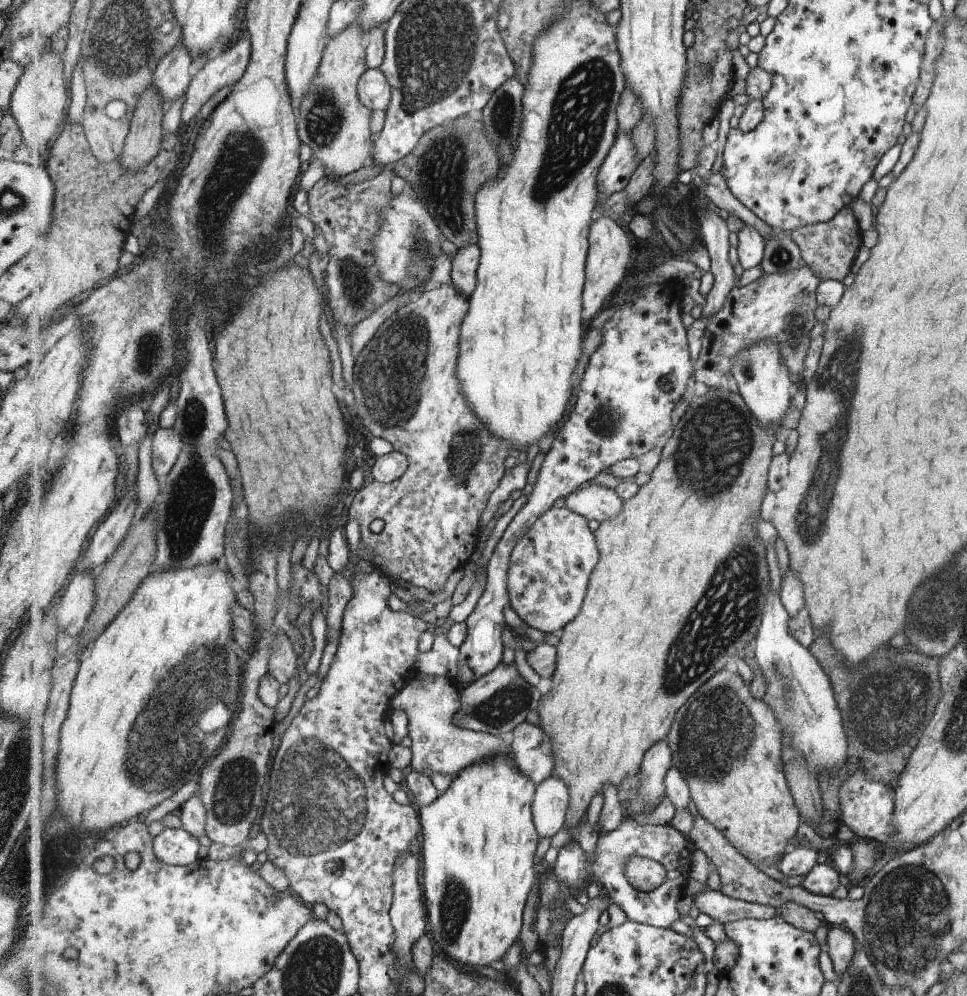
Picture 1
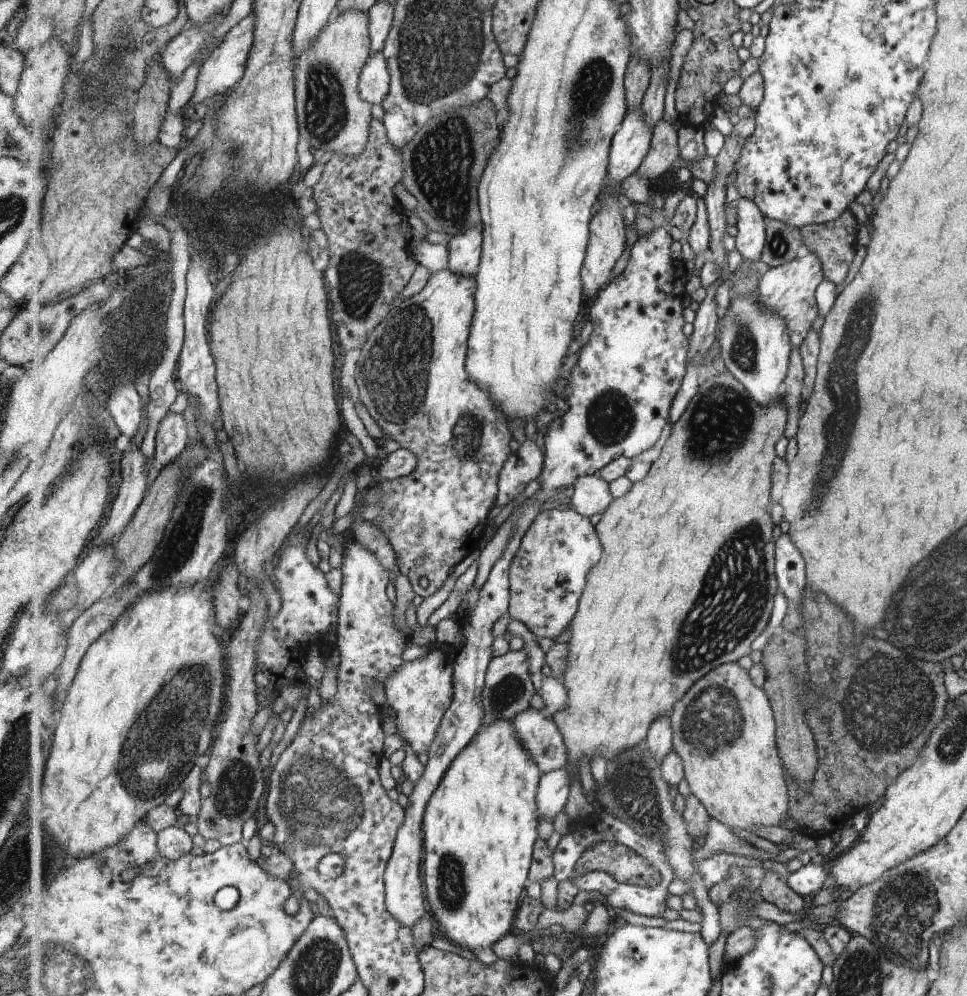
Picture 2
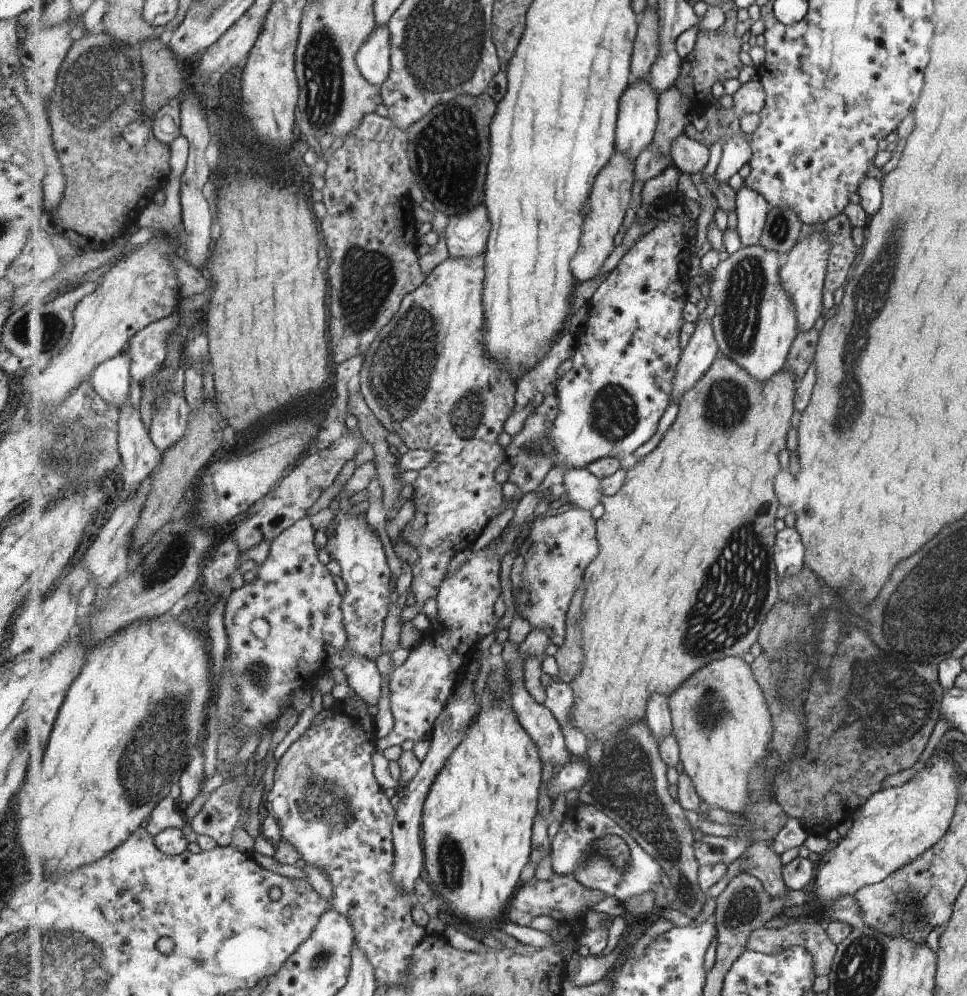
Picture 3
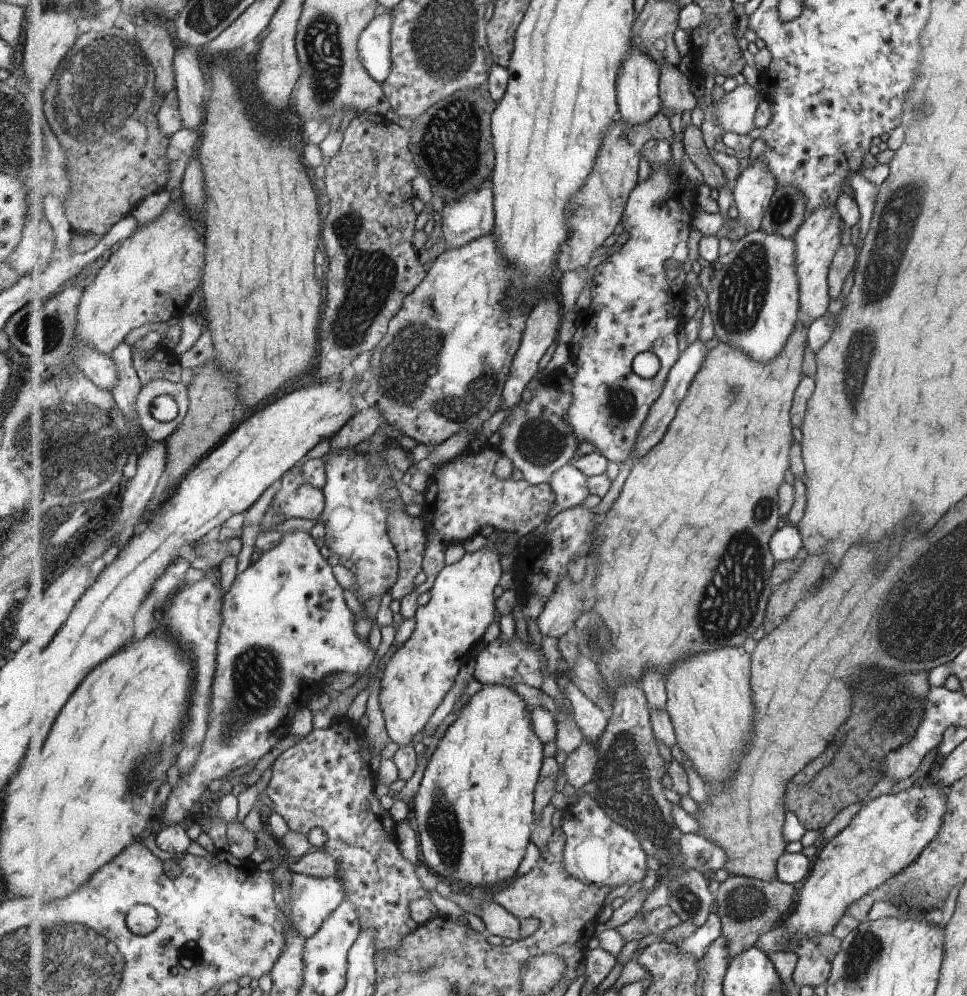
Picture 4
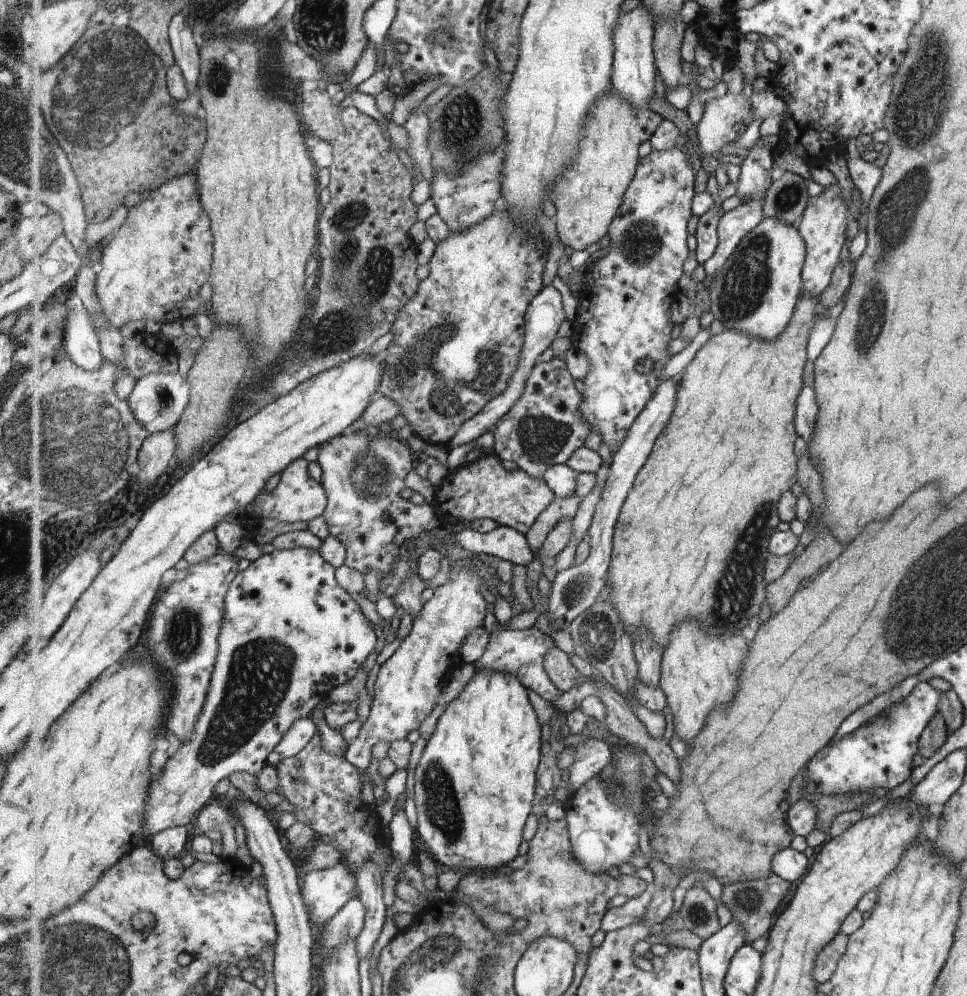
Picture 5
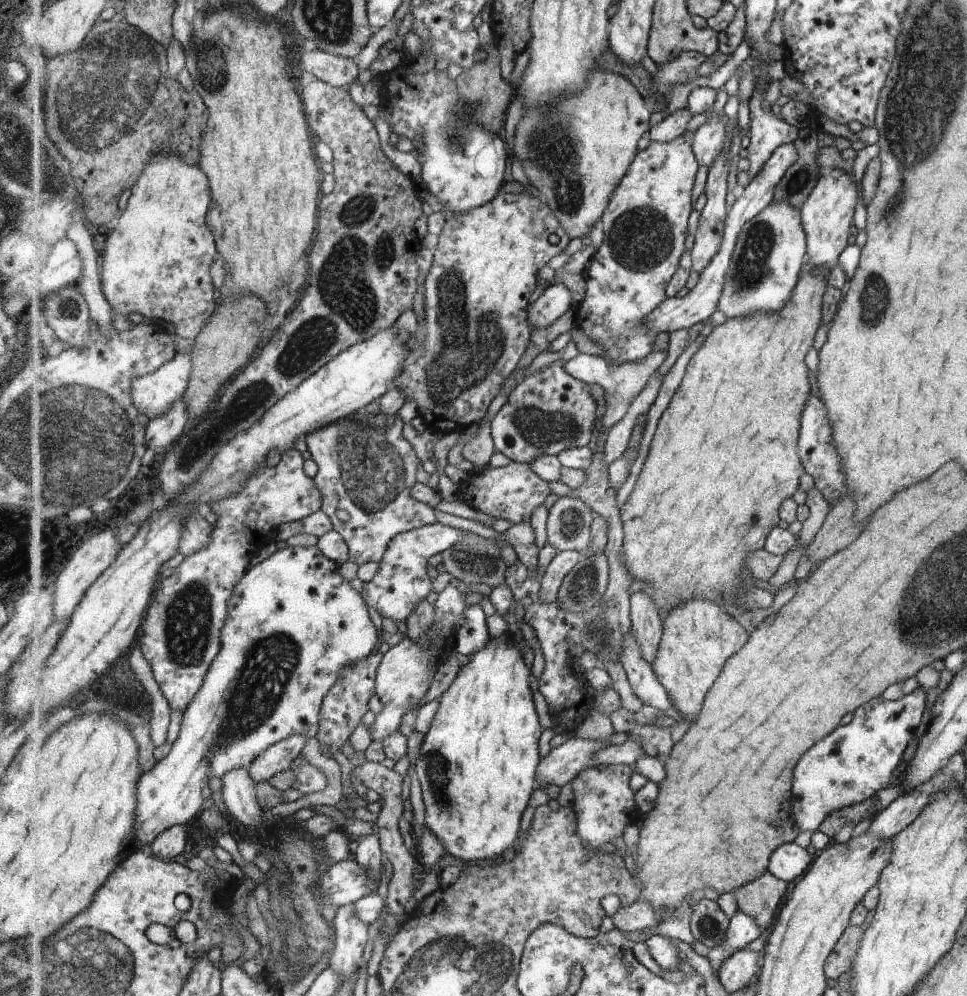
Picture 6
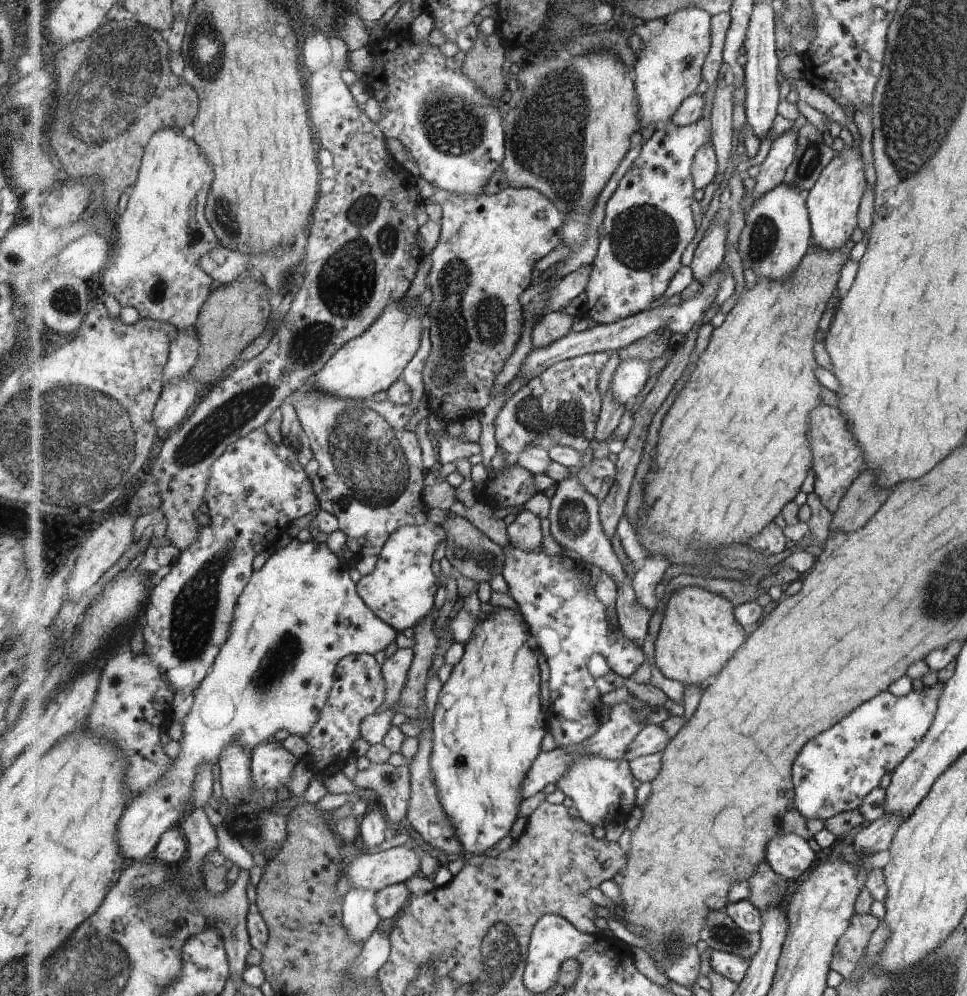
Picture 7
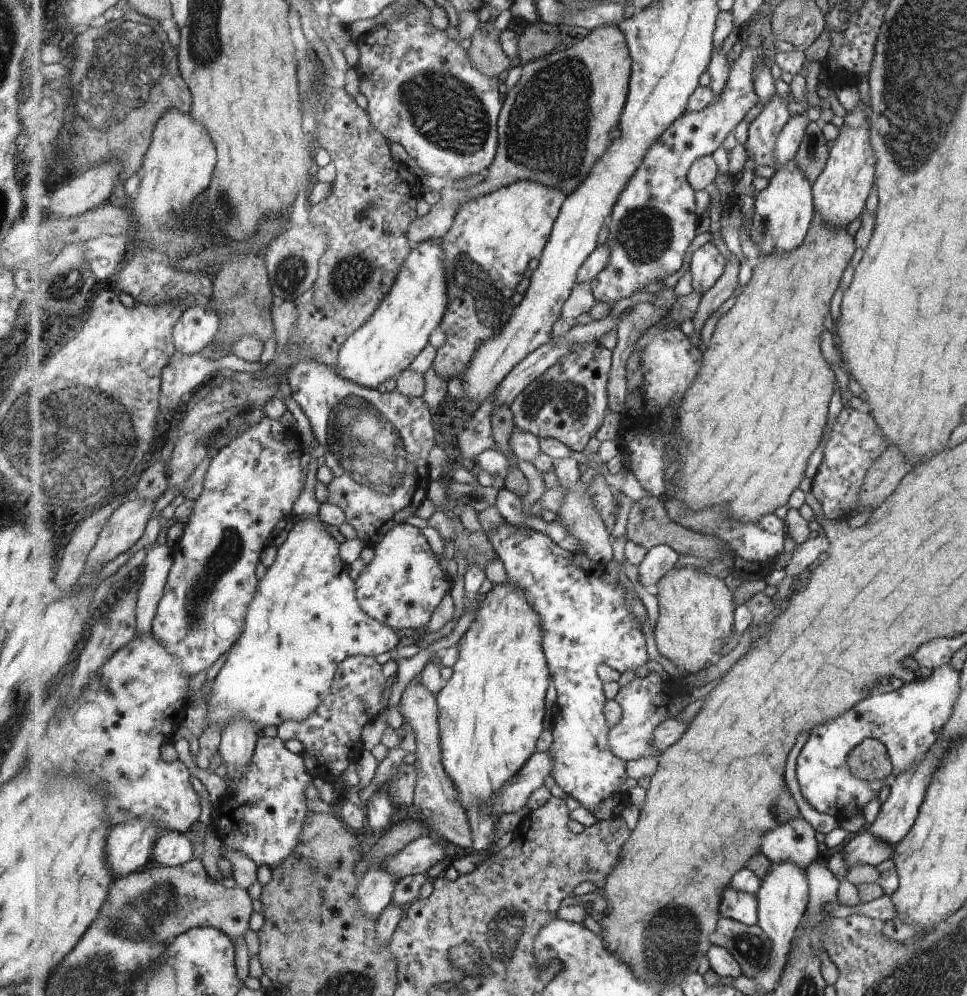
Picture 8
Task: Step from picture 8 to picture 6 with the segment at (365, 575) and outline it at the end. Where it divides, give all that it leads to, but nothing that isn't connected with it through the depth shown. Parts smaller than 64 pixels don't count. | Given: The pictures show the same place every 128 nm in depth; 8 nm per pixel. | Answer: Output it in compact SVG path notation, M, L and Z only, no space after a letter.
M438 523L399 533L390 542L389 550L380 562L379 571L363 585L362 596L366 603L379 615L407 624L413 611L433 592L433 582L427 576L427 562L435 554L442 554L454 547L465 533Z

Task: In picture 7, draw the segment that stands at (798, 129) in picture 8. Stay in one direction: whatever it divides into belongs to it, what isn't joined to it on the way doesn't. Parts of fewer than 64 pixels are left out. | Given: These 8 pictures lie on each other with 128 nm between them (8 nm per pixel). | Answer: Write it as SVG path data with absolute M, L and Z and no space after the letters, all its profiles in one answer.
M788 130L772 142L768 155L760 166L761 171L755 178L757 185L751 192L756 200L784 182L797 154L798 134L799 130Z

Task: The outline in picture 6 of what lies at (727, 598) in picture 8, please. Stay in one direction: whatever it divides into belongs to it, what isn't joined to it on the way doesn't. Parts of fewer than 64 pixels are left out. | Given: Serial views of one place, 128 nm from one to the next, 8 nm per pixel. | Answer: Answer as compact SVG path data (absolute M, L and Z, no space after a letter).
M688 600L676 606L664 620L664 631L652 667L666 686L670 697L690 722L695 722L702 704L722 674L726 662L741 650L750 639L750 633L739 624L717 601Z

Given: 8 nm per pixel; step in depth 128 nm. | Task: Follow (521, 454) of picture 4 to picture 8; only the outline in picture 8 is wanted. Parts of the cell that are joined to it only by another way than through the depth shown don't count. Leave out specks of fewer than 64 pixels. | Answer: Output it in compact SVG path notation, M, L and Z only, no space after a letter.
M597 341L579 345L534 380L512 404L514 431L527 431L541 439L557 439L571 450L583 452L605 422L610 408L608 384L613 352Z

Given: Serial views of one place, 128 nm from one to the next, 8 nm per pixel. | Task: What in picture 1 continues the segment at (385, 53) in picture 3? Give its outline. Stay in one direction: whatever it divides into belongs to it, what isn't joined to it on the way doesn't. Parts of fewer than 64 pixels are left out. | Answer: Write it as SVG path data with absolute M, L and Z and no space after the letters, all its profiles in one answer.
M368 69L358 84L362 103L371 110L387 110L392 97L392 86L380 69Z

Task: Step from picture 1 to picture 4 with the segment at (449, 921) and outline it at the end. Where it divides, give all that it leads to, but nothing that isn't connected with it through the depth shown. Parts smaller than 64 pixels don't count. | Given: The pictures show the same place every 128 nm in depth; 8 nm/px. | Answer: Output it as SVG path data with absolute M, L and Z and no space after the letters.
M497 683L481 685L482 689L470 698L468 703L461 709L461 712L449 723L445 734L440 738L424 768L418 791L413 796L413 803L410 806L410 814L416 822L416 828L420 835L424 864L438 878L445 877L450 880L453 886L463 887L468 891L472 891L475 887L493 888L493 886L511 882L518 876L517 868L519 868L519 864L523 860L523 854L525 854L525 850L529 846L529 840L531 840L533 820L535 820L536 816L536 791L543 778L541 768L543 768L543 760L545 760L545 754L543 754L545 752L543 750L544 742L535 732L531 710L525 700L517 692L513 691L509 685Z

